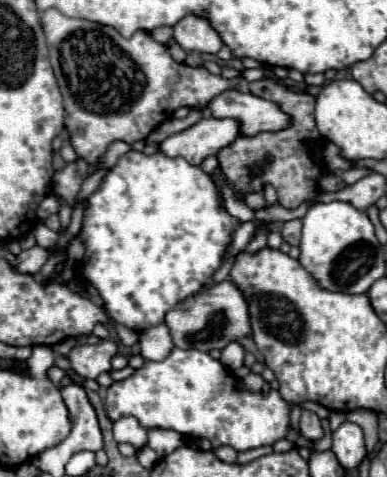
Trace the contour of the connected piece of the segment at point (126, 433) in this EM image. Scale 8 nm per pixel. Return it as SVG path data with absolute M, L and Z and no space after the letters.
M120 418L114 422L114 438L116 442L126 442L132 444L136 450L144 448L148 438L146 438L146 430L140 426L140 422L136 418Z

